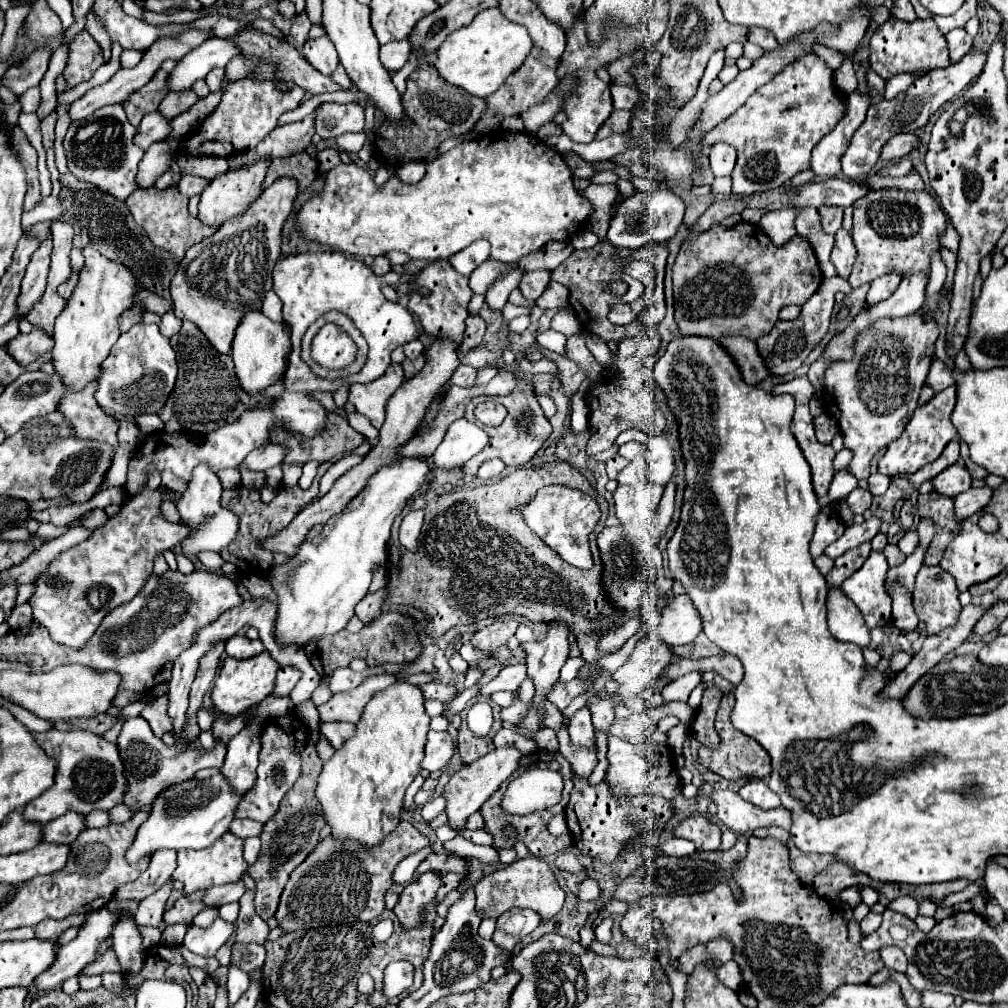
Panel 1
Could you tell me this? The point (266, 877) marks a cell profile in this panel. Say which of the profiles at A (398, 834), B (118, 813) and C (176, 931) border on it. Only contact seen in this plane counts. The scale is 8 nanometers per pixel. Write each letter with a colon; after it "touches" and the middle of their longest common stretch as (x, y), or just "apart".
A: touches (288, 878)
B: apart
C: apart

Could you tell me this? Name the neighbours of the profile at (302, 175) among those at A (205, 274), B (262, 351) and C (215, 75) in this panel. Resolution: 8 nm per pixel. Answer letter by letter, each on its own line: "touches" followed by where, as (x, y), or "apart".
A: touches (280, 178)
B: apart
C: apart

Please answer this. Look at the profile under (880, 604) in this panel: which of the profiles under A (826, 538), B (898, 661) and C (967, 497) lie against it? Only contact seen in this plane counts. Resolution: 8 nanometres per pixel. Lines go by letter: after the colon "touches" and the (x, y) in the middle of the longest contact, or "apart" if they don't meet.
A: apart
B: apart
C: apart

